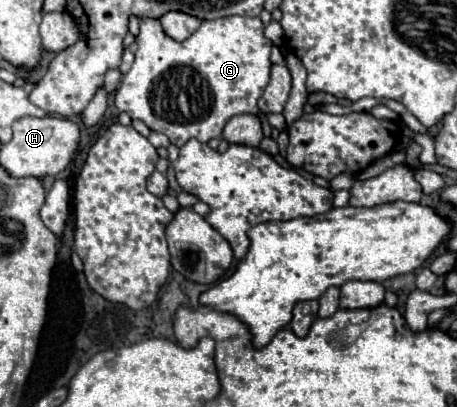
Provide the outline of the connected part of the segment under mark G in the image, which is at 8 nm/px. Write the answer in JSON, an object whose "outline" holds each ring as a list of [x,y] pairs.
{"outline":[[[226,16],[226,18],[216,18],[216,20],[204,20],[202,26],[188,38],[188,40],[182,40],[182,42],[176,42],[172,40],[164,30],[162,30],[162,24],[158,18],[142,18],[140,20],[140,34],[136,38],[136,44],[138,44],[138,50],[136,50],[136,60],[130,68],[128,74],[122,76],[122,82],[118,86],[118,90],[114,92],[114,104],[118,110],[122,112],[128,112],[132,120],[140,120],[144,122],[150,130],[154,132],[162,132],[168,136],[168,140],[174,144],[174,146],[182,146],[186,144],[190,138],[198,138],[200,142],[208,142],[210,138],[220,138],[222,136],[222,130],[224,130],[224,124],[236,116],[236,114],[256,114],[258,112],[258,98],[262,96],[264,88],[268,86],[268,80],[270,80],[270,48],[272,48],[272,42],[264,36],[264,26],[260,22],[260,18],[248,18],[248,16]]]}

